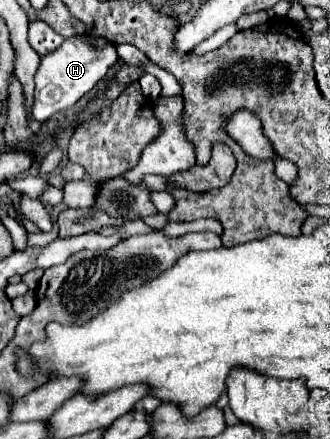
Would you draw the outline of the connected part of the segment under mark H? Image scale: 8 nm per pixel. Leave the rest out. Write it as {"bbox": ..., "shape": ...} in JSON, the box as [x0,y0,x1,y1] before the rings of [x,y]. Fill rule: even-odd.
{"bbox":[32,36,118,122],"shape":[[[88,36],[68,38],[58,50],[46,54],[34,76],[34,82],[36,82],[34,104],[32,104],[34,120],[44,122],[56,112],[62,112],[74,106],[84,94],[88,94],[98,84],[98,80],[106,76],[106,72],[110,70],[110,66],[116,64],[116,60],[118,60],[118,54],[112,44],[104,48],[90,48]]]}

